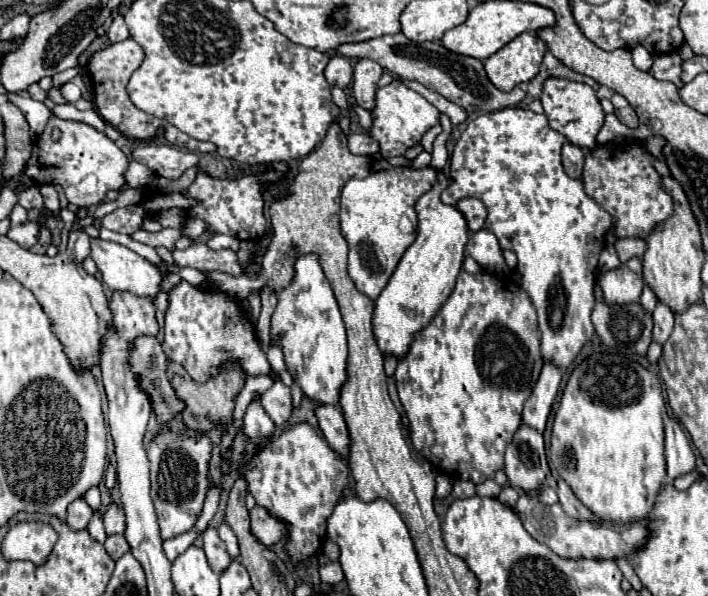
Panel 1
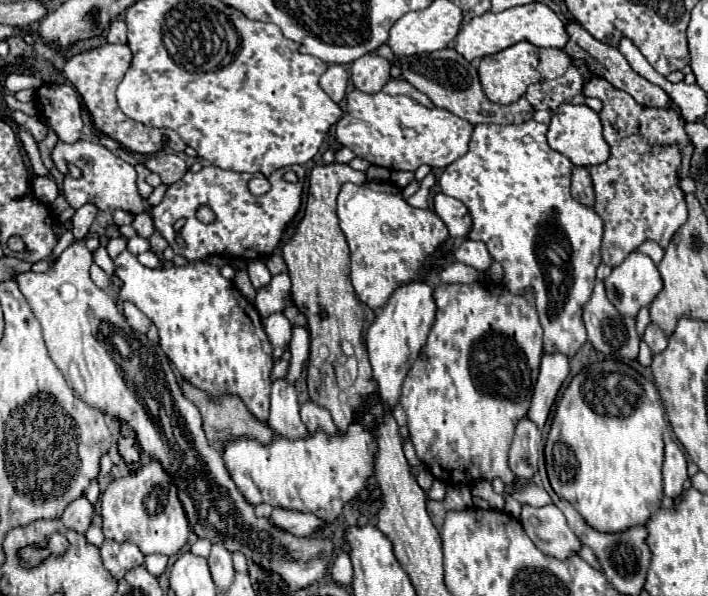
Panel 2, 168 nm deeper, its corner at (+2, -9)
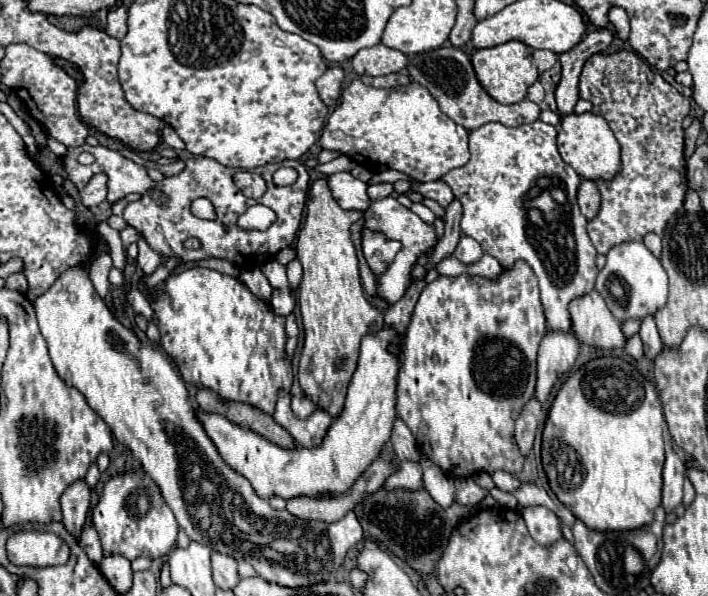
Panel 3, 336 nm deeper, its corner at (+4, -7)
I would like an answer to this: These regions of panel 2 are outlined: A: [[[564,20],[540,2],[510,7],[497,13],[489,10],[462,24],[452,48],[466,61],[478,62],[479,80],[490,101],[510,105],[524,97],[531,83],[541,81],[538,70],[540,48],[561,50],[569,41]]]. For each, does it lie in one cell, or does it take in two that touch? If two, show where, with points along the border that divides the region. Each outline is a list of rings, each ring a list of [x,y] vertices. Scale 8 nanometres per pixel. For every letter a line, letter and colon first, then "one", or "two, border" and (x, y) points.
A: two, border (539, 48), (531, 42), (521, 40), (497, 52), (483, 56), (478, 62)

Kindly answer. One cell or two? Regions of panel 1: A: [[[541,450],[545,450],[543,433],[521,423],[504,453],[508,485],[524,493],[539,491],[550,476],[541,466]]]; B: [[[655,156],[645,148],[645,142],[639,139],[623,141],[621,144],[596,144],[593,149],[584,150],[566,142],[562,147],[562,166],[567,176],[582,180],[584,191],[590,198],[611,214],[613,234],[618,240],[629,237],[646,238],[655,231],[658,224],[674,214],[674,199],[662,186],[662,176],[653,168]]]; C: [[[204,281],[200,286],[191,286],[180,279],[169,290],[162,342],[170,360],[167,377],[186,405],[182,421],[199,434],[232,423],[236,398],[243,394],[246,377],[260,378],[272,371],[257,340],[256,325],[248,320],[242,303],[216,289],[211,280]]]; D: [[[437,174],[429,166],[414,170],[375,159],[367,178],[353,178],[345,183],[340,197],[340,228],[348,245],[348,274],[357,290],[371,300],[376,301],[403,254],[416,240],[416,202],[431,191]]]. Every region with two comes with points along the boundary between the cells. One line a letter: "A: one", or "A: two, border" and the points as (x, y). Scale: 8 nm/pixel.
A: one
B: two, border (585, 150), (583, 153), (582, 179)
C: two, border (170, 361), (177, 362), (199, 382), (212, 377), (229, 362), (239, 367), (246, 376)
D: one

